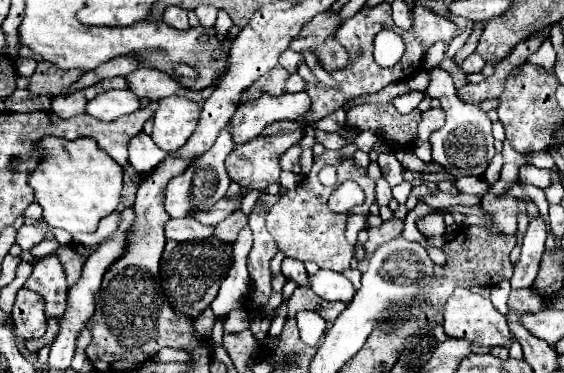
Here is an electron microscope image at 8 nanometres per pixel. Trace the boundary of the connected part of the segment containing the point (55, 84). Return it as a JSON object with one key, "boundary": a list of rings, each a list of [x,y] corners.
{"boundary":[[[40,62],[36,72],[30,76],[30,94],[66,94],[68,88],[78,82],[78,78],[84,74],[84,70],[72,68],[72,70],[60,70],[54,64]]]}

